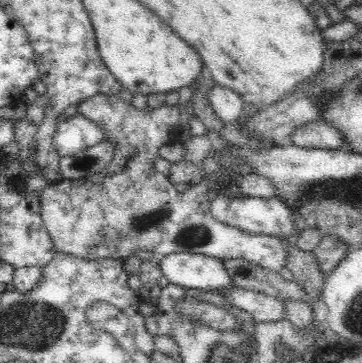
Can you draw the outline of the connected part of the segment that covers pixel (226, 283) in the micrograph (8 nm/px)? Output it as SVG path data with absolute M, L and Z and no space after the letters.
M189 252L167 254L160 262L160 269L169 283L178 284L183 288L223 292L236 287L223 261L206 254Z

